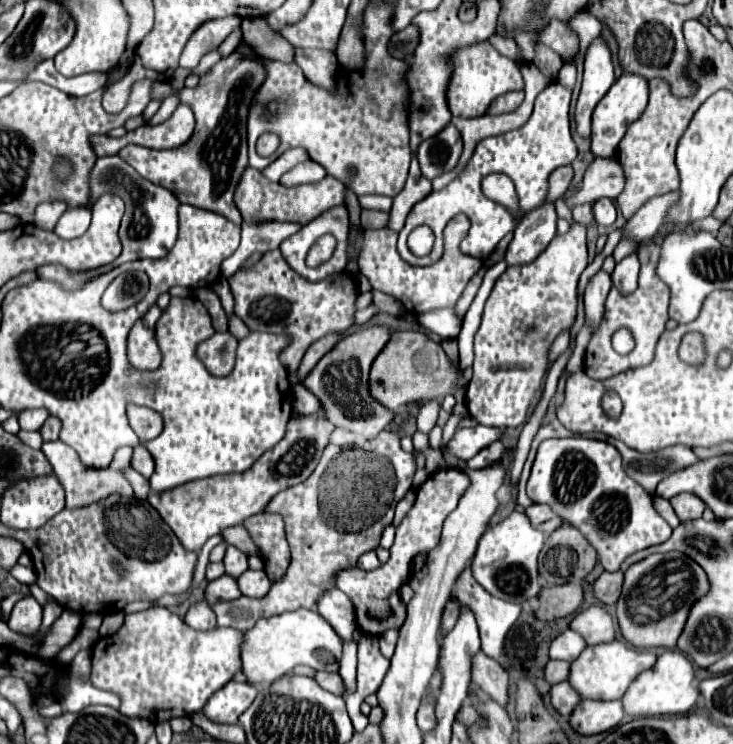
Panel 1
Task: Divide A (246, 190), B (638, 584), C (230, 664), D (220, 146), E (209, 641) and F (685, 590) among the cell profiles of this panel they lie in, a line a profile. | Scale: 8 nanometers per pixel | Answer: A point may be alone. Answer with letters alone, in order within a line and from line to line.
A
B F
C E
D

